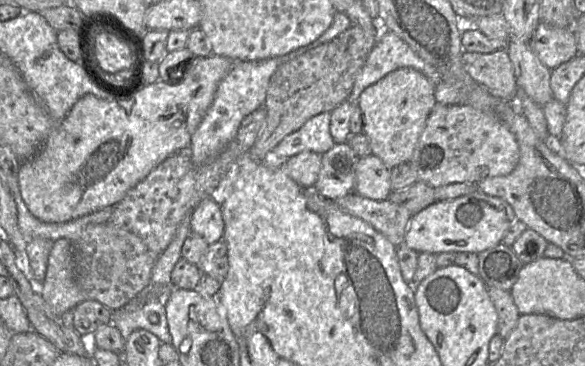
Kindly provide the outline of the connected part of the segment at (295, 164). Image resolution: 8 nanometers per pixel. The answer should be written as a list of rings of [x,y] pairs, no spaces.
[[[303,151],[284,161],[282,170],[301,187],[314,186],[321,168],[322,155]]]

